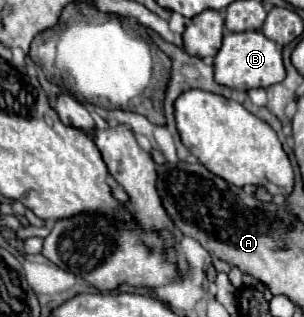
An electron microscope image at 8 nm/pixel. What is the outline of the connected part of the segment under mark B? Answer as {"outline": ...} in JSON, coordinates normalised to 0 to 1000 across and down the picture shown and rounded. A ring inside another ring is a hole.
{"outline":[[[803,101],[803,107],[743,107],[730,151],[704,177],[704,246],[717,265],[770,284],[829,284],[882,278],[928,259],[941,240],[928,202],[928,164],[908,132],[875,120],[862,101]]]}

